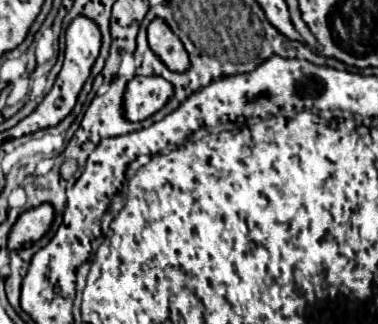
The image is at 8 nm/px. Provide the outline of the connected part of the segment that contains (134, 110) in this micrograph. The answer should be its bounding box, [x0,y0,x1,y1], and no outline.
[124,76,174,122]

